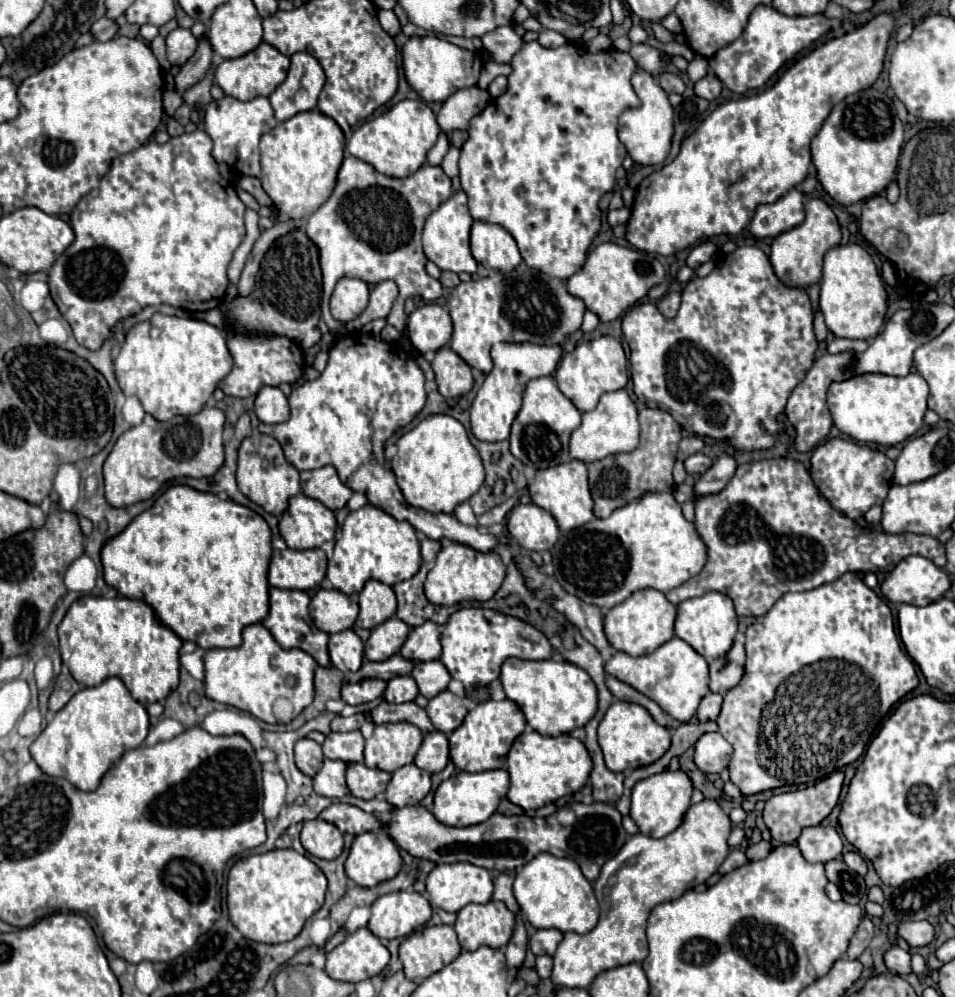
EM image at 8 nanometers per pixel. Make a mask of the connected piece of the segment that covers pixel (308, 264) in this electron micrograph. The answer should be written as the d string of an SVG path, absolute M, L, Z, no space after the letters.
M296 229L294 233L288 233L286 237L280 237L264 255L264 261L260 265L260 271L256 275L256 287L246 297L234 297L232 301L224 301L220 307L196 313L200 321L206 321L224 333L236 333L236 335L258 335L258 337L288 337L296 343L302 343L304 349L316 345L320 341L322 333L318 329L320 321L320 299L322 299L322 275L318 265L318 251L314 243L306 237L304 229Z

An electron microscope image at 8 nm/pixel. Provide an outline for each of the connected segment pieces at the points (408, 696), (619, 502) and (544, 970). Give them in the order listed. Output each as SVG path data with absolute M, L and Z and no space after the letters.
M398 675L398 677L390 679L386 685L386 691L384 691L384 699L388 703L414 701L416 695L418 695L418 687L410 675Z
M640 409L640 445L630 453L616 453L588 465L590 493L594 499L594 515L608 517L614 509L632 503L648 491L674 491L672 467L676 461L678 443L682 439L682 429L678 421L662 409Z
M550 955L538 957L538 959L536 959L536 969L538 969L540 979L550 977L550 973L552 973L552 957L550 957Z

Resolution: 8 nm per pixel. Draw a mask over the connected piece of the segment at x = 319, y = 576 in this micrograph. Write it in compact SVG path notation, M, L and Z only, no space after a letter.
M322 549L274 551L268 583L278 589L314 589L326 575L326 555Z

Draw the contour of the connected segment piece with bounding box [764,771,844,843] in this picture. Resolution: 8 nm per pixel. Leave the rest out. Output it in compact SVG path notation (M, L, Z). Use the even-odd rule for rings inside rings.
M834 771L832 775L828 775L826 779L818 781L816 785L770 797L766 801L766 807L764 807L764 823L766 823L772 839L778 841L778 843L796 843L798 833L804 827L818 825L824 817L828 817L830 811L838 803L838 797L840 797L840 791L842 791L842 781L844 781L844 773L842 771Z

